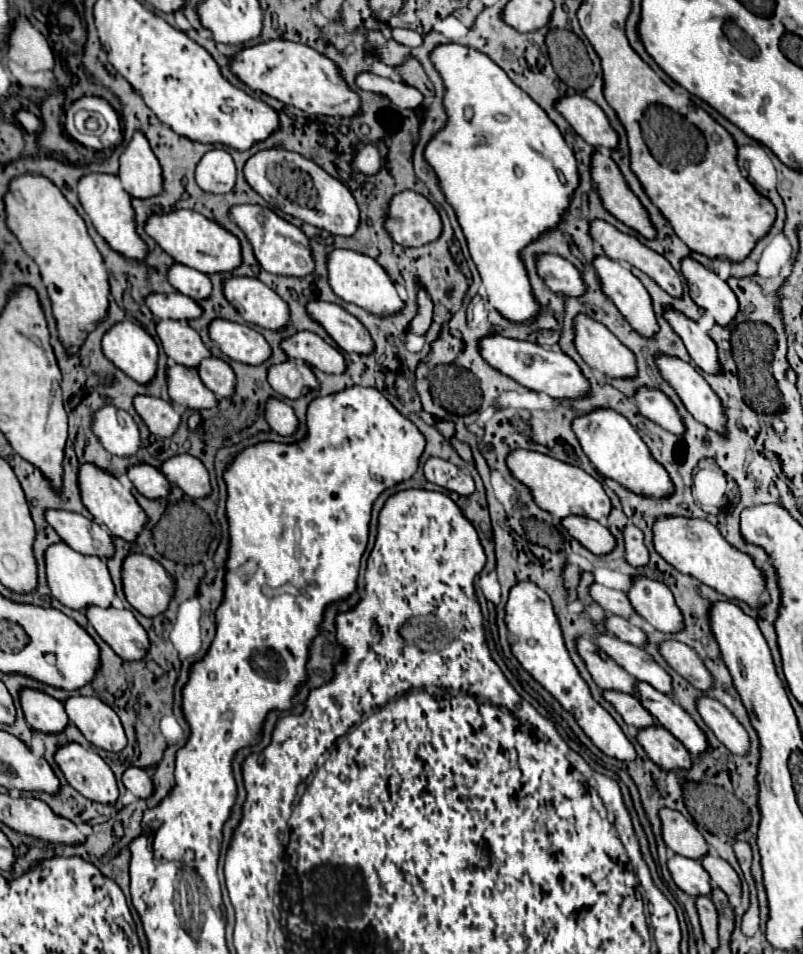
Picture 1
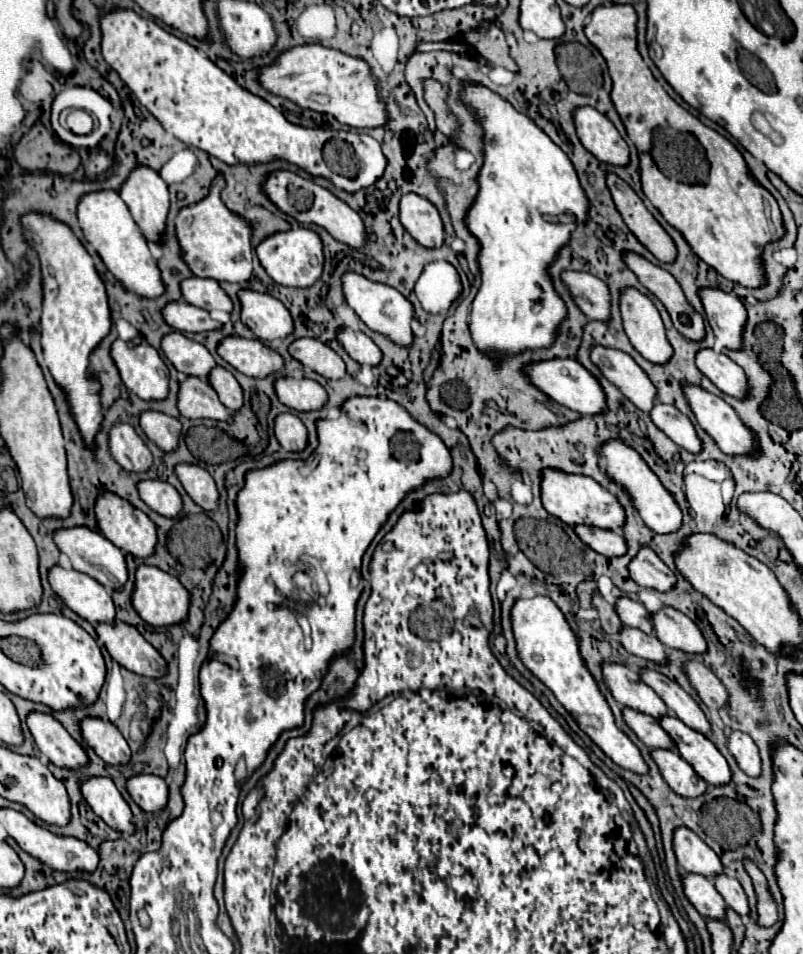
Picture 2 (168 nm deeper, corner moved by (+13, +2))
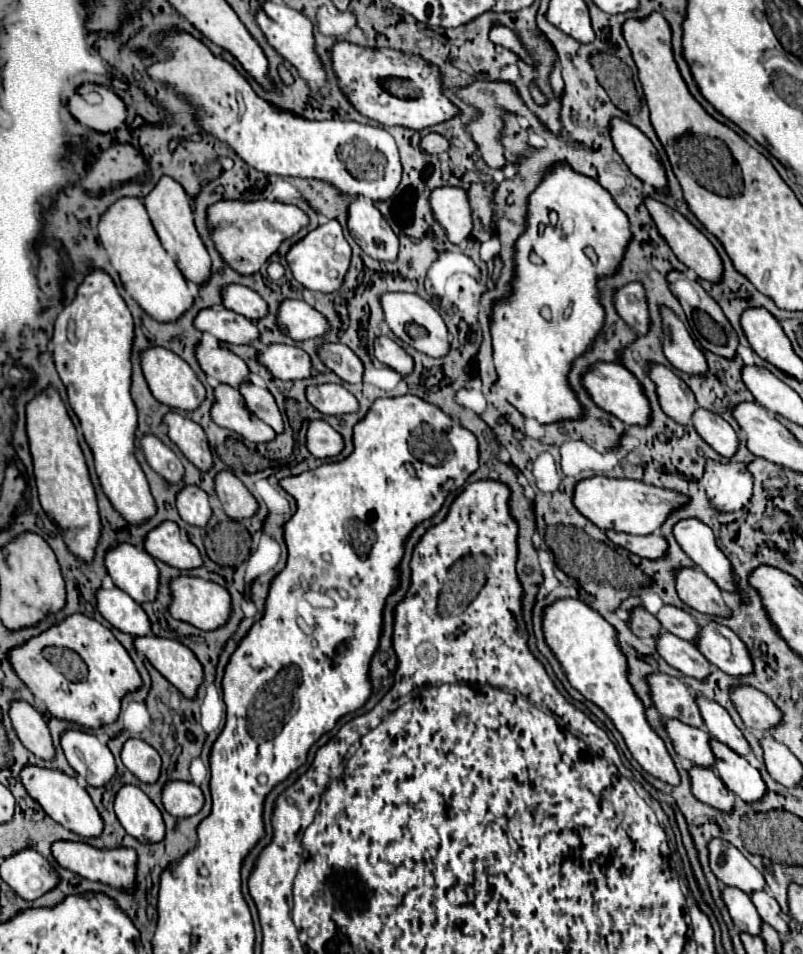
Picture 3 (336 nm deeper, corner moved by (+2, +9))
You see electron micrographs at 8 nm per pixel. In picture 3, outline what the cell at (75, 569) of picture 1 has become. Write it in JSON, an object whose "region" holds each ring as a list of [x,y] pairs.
{"region":[[[99,588],[97,606],[101,616],[117,630],[131,636],[151,634],[151,622],[141,604],[119,588]]]}

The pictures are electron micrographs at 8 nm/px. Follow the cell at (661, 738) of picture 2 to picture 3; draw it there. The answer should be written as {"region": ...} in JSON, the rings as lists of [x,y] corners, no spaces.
{"region":[[[667,720],[665,728],[673,746],[683,758],[701,768],[715,768],[715,754],[711,750],[711,736],[701,728],[691,728],[679,720]]]}

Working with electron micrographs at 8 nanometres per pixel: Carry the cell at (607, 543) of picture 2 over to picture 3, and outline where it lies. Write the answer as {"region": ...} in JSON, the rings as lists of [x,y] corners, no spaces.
{"region":[[[609,530],[607,532],[609,540],[615,542],[617,546],[641,556],[641,558],[647,558],[647,560],[657,560],[657,558],[663,558],[667,554],[667,540],[665,540],[665,534],[661,530],[649,534],[649,536],[633,536],[633,534],[619,534],[619,532],[613,532]]]}

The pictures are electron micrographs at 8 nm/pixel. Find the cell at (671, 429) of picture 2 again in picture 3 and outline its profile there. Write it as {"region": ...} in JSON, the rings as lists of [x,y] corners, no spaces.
{"region":[[[697,408],[693,414],[693,426],[699,432],[699,436],[721,456],[731,458],[739,448],[739,436],[731,428],[727,420],[723,420],[719,414]]]}

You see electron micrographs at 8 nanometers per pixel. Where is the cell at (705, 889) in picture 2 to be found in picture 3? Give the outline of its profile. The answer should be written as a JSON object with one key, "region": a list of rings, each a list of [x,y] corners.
{"region":[[[723,888],[723,900],[729,908],[729,914],[731,914],[735,926],[741,932],[747,932],[747,934],[753,934],[753,936],[761,934],[763,920],[759,916],[757,908],[753,906],[751,898],[745,892],[735,890],[735,888]]]}

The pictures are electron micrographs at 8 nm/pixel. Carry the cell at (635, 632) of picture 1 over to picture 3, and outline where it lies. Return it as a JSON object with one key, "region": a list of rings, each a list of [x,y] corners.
{"region":[[[663,632],[657,638],[657,652],[667,660],[669,666],[677,668],[685,676],[691,678],[707,678],[709,662],[699,652],[699,648],[691,642],[683,642],[681,638],[675,638],[675,634]]]}

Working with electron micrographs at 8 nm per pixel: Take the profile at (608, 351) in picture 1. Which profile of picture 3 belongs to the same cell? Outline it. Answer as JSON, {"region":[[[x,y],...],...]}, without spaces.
{"region":[[[659,364],[651,366],[651,378],[657,384],[657,396],[663,412],[677,424],[689,426],[691,416],[697,410],[695,394],[691,388],[675,372]]]}

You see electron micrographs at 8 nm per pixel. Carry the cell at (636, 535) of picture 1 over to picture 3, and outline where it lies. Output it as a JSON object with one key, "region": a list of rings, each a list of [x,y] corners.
{"region":[[[683,568],[677,572],[677,594],[697,612],[719,618],[731,616],[731,608],[725,604],[719,586],[697,568]]]}

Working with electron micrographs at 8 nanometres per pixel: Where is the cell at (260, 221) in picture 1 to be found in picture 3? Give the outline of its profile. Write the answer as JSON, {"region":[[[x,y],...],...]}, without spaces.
{"region":[[[329,220],[323,226],[317,226],[311,230],[301,242],[297,242],[289,254],[287,262],[291,266],[291,272],[297,282],[301,282],[307,290],[319,290],[319,292],[337,292],[345,280],[345,274],[351,264],[351,246],[343,236],[343,230],[337,220]]]}

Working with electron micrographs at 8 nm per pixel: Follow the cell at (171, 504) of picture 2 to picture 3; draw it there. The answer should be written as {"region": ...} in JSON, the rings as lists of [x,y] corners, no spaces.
{"region":[[[185,486],[177,496],[177,510],[181,518],[193,526],[207,526],[213,510],[205,490],[197,486]]]}

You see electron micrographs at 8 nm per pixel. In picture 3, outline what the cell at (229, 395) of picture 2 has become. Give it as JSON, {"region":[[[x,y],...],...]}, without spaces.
{"region":[[[243,384],[241,386],[241,394],[243,394],[245,402],[247,402],[247,408],[257,418],[261,418],[263,422],[267,422],[277,434],[285,432],[281,410],[279,410],[275,398],[271,396],[271,392],[267,388],[259,388],[255,384]]]}

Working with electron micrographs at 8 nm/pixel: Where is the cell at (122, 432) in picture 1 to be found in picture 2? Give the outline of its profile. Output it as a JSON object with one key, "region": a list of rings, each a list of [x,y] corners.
{"region":[[[114,423],[108,435],[110,455],[126,471],[146,471],[152,465],[152,453],[128,423]]]}

